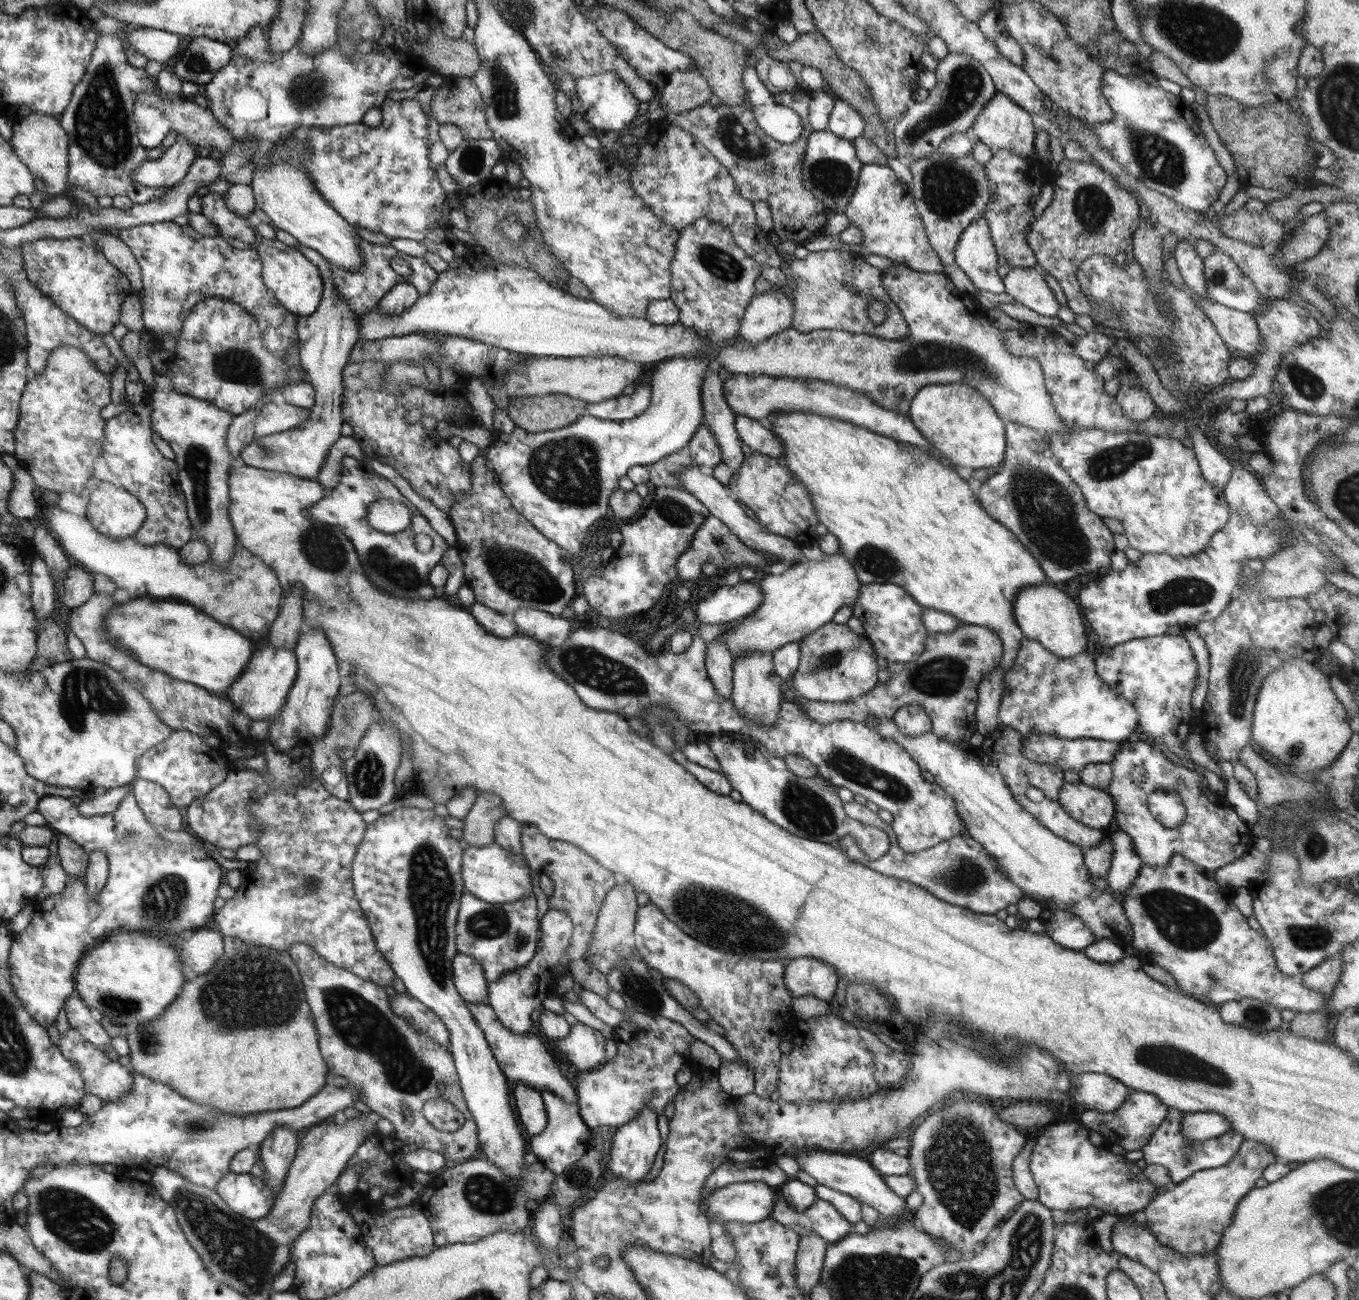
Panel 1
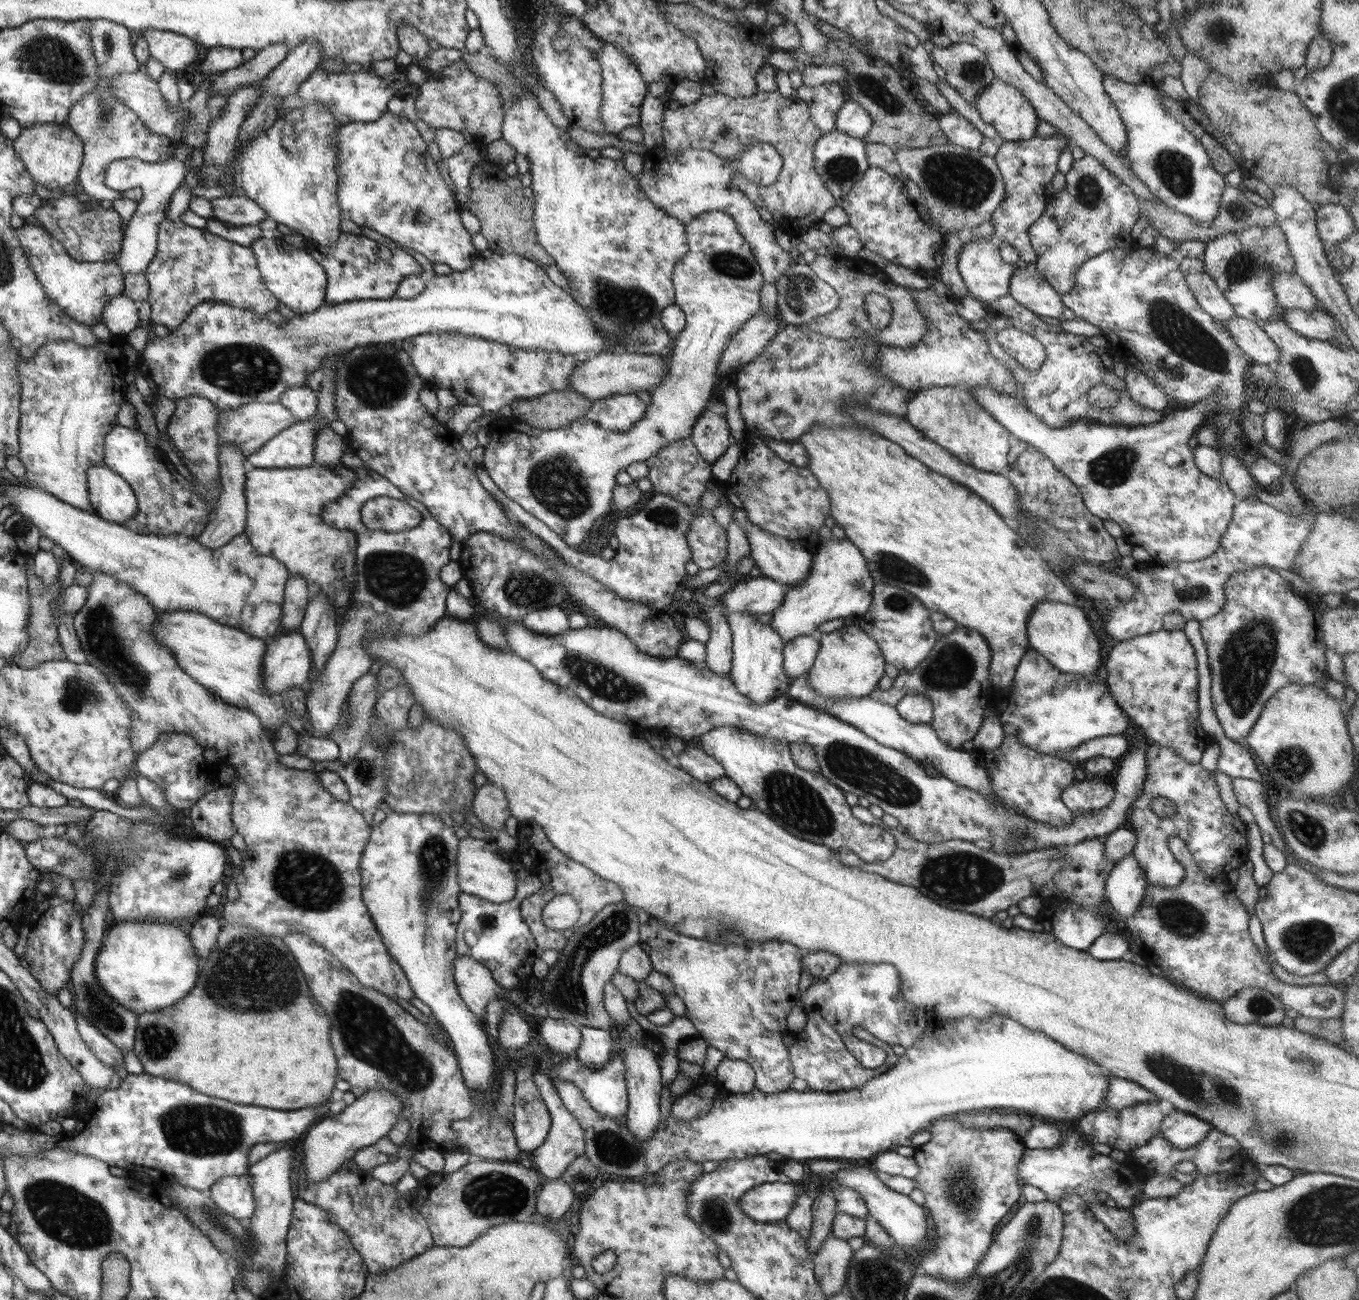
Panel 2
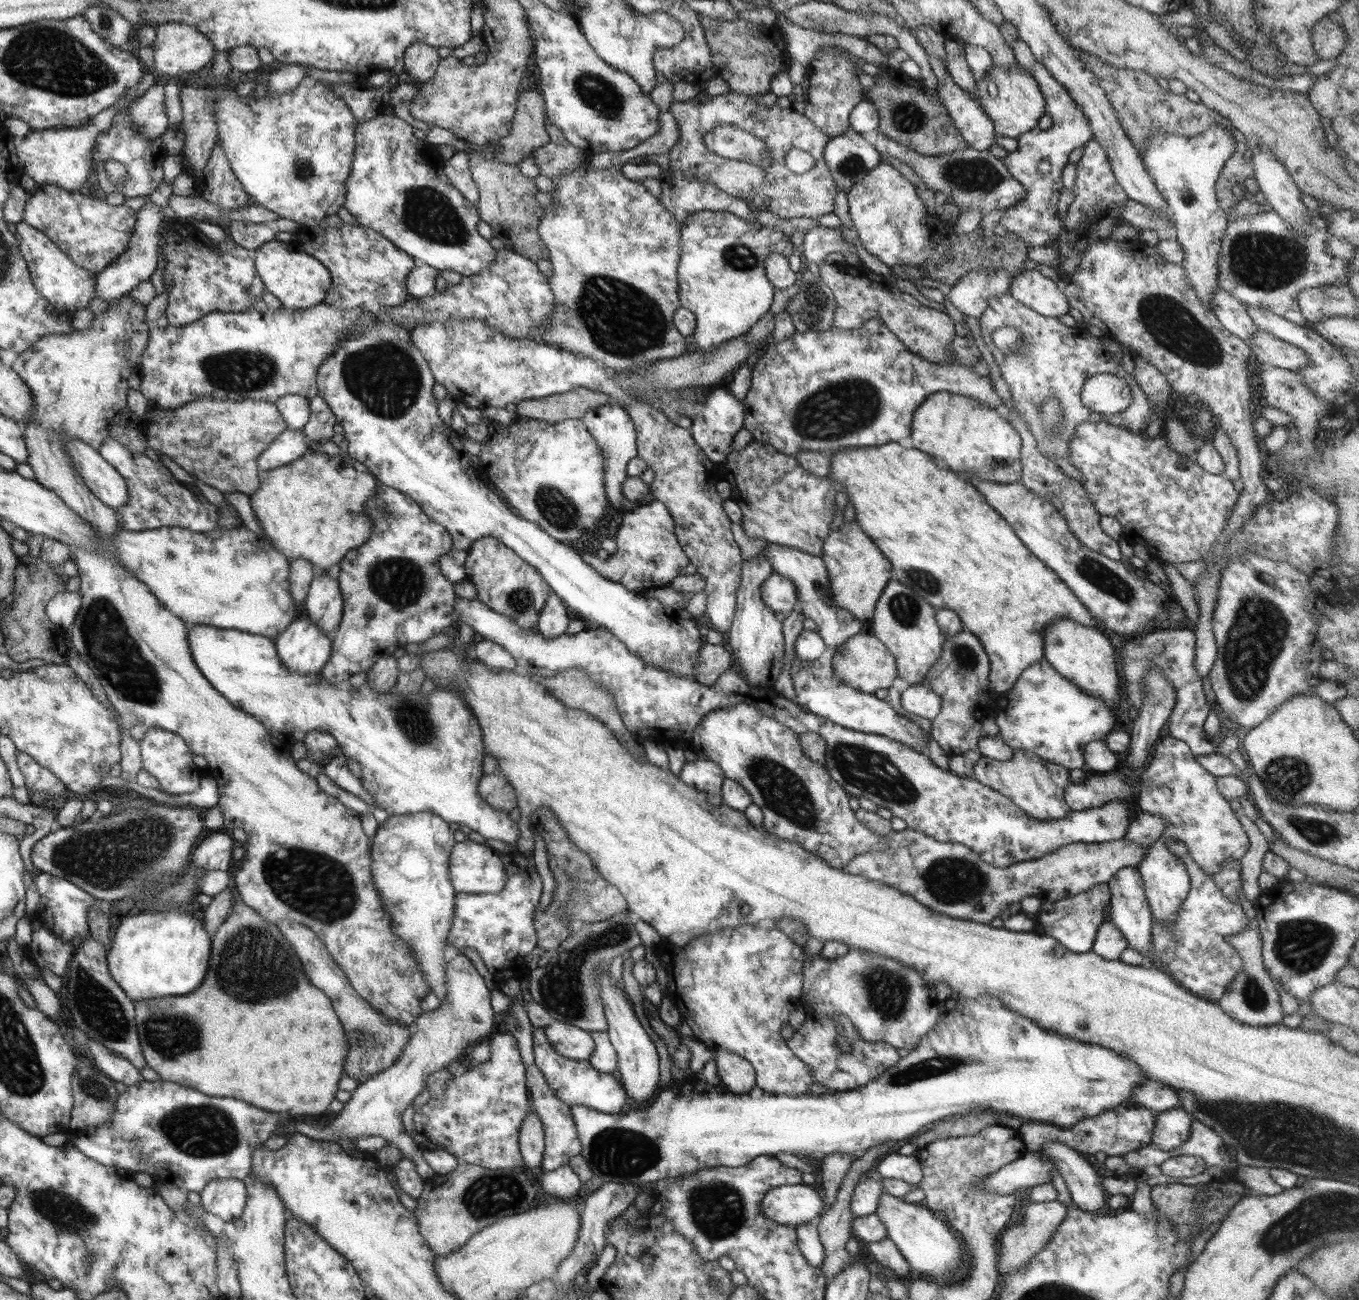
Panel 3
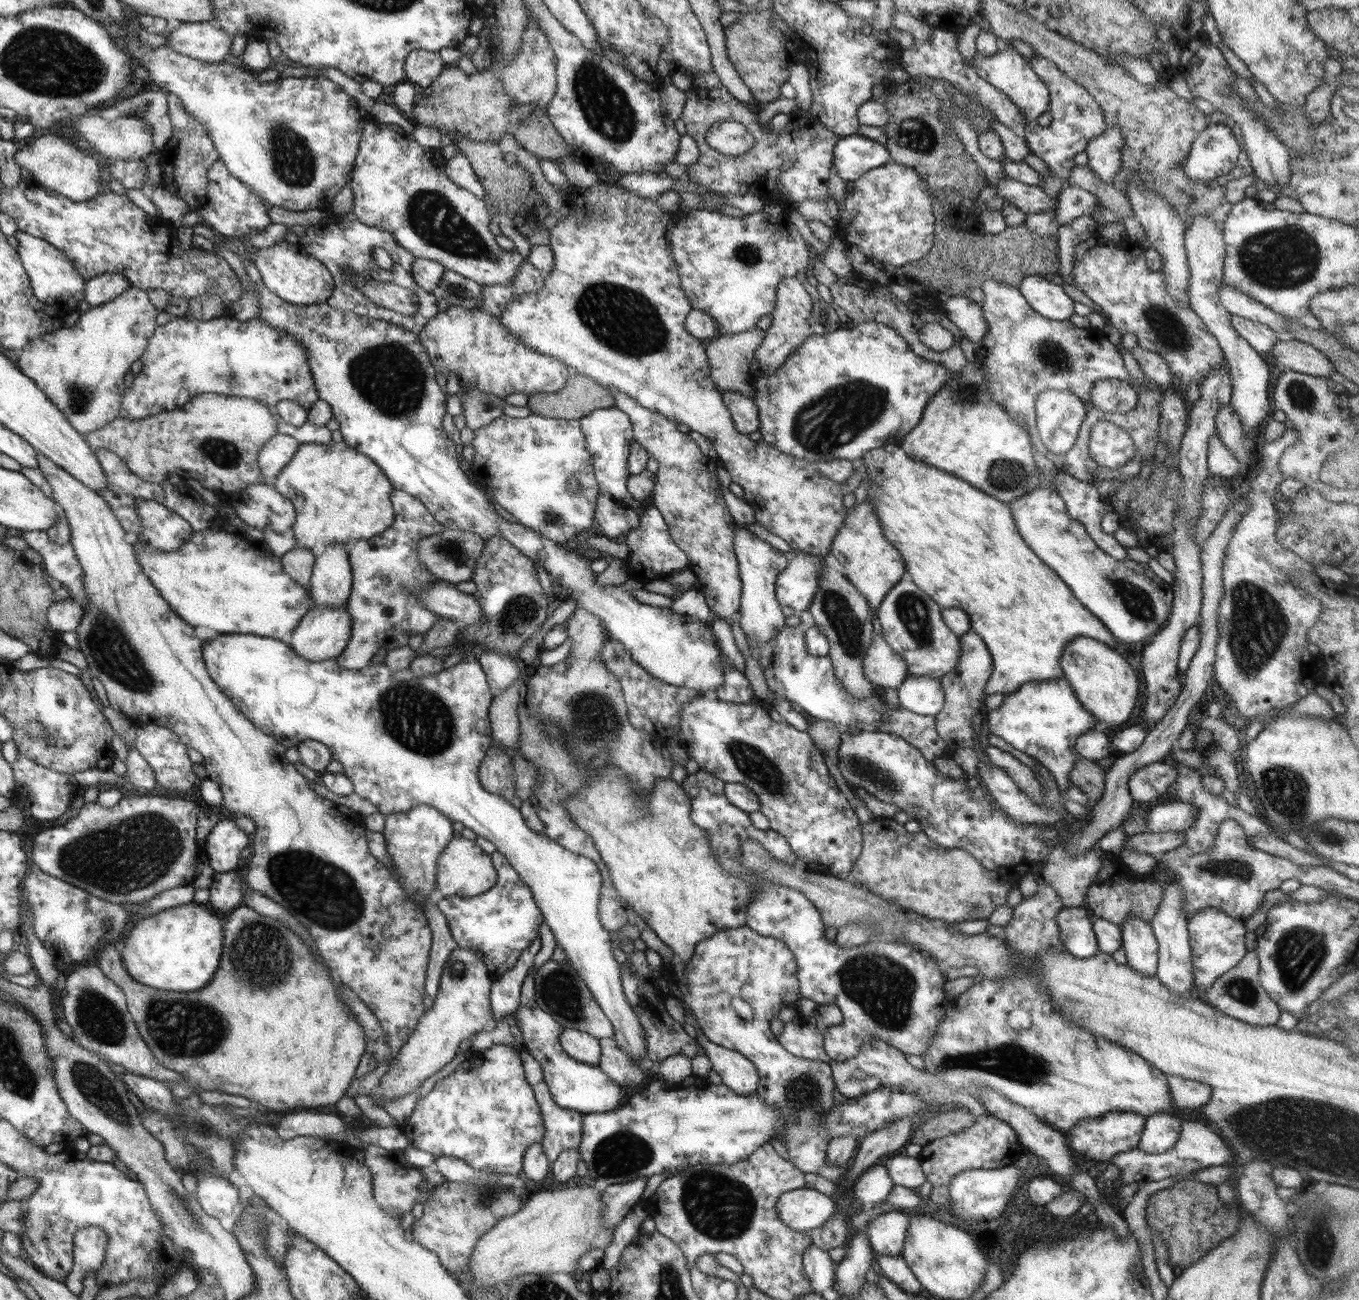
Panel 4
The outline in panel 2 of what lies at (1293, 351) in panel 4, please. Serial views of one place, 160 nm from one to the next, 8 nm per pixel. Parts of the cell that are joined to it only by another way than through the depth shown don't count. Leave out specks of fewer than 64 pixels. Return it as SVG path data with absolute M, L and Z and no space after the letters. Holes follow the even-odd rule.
M1236 315L1224 325L1252 363L1273 366L1279 359L1279 348L1255 321Z

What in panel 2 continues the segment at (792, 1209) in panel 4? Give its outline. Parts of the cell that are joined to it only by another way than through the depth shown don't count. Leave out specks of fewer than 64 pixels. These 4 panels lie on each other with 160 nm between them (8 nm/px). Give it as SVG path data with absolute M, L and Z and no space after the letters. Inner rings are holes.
M800 1182L764 1183L748 1189L738 1204L740 1210L756 1222L784 1220L797 1196L802 1192Z

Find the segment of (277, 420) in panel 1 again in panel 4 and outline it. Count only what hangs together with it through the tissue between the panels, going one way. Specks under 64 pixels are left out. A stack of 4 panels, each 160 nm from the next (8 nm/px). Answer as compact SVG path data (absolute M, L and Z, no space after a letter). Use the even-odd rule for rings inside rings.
M216 393L196 395L184 407L158 416L146 417L146 420L130 420L130 417L118 417L108 427L84 435L93 450L110 450L134 471L136 476L146 482L160 483L168 480L170 474L177 474L184 482L197 480L210 491L236 494L246 487L267 482L258 464L258 453L273 436L278 434L277 420L273 409L260 401L242 396L226 396Z

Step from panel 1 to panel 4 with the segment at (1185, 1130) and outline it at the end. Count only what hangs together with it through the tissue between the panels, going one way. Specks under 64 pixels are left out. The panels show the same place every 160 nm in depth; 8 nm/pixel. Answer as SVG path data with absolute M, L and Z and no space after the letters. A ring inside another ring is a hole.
M1169 1114L1146 1117L1138 1148L1148 1154L1162 1154L1170 1150L1179 1139L1183 1120Z

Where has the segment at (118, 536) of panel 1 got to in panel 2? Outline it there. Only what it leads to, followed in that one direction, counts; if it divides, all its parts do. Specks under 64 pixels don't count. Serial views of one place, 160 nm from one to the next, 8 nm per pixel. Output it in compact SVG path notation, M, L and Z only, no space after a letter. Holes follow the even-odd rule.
M104 462L92 464L88 471L88 488L94 513L111 523L124 525L139 510L139 500L132 486Z

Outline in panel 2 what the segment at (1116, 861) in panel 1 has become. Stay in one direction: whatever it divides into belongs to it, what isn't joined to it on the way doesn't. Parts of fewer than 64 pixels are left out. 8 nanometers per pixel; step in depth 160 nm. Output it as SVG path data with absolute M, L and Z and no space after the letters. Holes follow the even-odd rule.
M1133 854L1123 857L1111 868L1105 882L1106 901L1124 922L1138 912L1148 886L1143 868Z

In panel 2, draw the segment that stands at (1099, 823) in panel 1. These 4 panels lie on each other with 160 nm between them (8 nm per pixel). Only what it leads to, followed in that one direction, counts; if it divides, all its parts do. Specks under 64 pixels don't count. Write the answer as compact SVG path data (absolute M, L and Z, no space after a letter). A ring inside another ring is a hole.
M1107 779L1075 780L1061 794L1064 804L1076 814L1106 808L1114 798L1116 785Z

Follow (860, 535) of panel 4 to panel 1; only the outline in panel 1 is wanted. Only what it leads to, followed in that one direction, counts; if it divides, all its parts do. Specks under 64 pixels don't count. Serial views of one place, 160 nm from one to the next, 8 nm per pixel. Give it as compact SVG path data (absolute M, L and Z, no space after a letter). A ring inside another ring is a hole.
M824 554L821 562L803 560L792 566L772 570L757 583L762 591L762 604L742 622L717 636L727 644L733 658L751 652L771 652L788 643L799 643L805 636L832 621L843 606L855 609L855 602L862 584L850 561L842 555Z

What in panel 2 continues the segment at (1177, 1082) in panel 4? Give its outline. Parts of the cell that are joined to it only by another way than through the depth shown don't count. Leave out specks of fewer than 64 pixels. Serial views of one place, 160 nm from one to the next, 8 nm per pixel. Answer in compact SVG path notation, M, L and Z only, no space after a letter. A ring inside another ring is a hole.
M1110 1075L1107 1093L1104 1095L1102 1107L1120 1110L1146 1101L1159 1101L1157 1096L1142 1088L1139 1084Z

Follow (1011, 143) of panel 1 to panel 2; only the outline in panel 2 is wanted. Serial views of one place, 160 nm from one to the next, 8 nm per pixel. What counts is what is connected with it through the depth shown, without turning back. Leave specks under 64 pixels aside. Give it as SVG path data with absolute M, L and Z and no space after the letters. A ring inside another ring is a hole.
M994 78L975 100L976 110L986 124L992 124L998 136L1006 140L1030 140L1040 123L1027 98L1008 84Z

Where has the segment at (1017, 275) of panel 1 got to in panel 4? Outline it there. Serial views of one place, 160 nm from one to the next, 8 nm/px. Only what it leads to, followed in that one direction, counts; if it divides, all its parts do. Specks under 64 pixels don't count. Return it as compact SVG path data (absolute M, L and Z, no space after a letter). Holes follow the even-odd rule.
M1025 276L1018 287L1028 304L1046 318L1068 321L1074 314L1075 301L1064 292L1062 285L1046 280L1045 276Z

